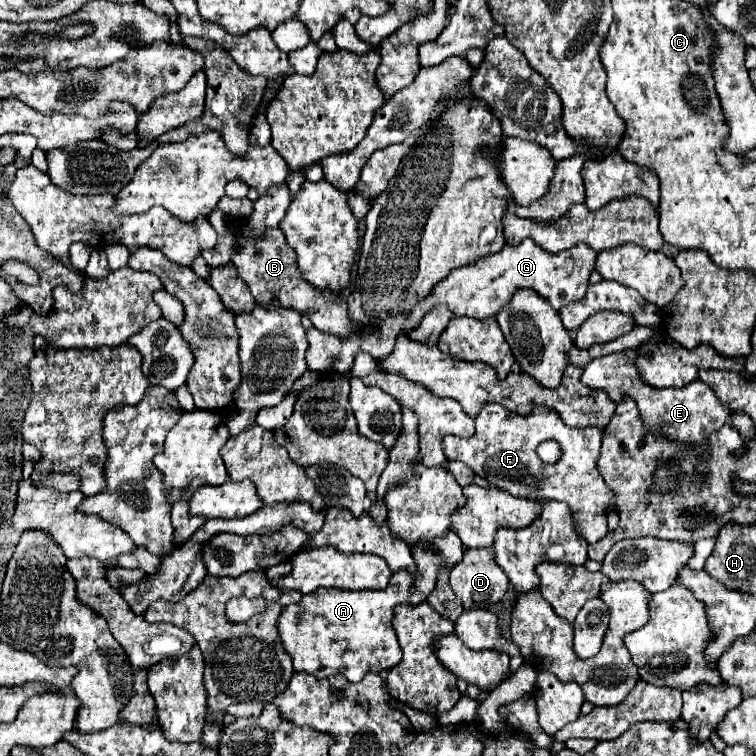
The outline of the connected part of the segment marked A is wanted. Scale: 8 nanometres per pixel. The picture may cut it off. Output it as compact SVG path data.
M454 532L434 540L432 546L412 546L412 556L418 562L418 574L396 572L386 590L336 590L318 588L310 596L302 596L300 604L290 604L278 618L278 634L282 646L290 654L296 672L306 672L318 678L342 674L350 682L358 682L366 672L380 672L400 662L402 650L392 625L394 602L422 602L434 590L438 568L454 566L462 558L464 546Z

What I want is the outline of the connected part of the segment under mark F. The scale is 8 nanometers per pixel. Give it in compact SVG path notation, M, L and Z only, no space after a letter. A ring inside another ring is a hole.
M484 404L474 422L474 436L446 436L442 440L448 460L460 460L468 464L476 474L486 478L490 486L506 490L512 496L532 500L558 500L568 504L574 528L578 536L582 536L588 544L596 544L602 536L608 534L604 506L612 504L612 494L596 468L602 440L600 428L570 428L568 424L562 424L558 412L550 412L550 408L534 408L530 416L518 416L516 412L510 412L500 404ZM544 440L560 442L564 454L556 464L544 464L536 456L536 446Z

